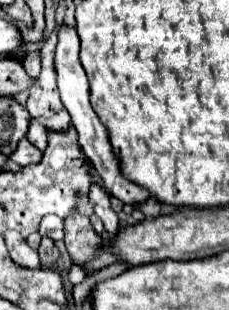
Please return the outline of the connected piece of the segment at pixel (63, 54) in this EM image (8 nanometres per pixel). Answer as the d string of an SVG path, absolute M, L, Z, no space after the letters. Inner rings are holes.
M62 27L60 29L60 35L58 35L58 47L56 47L56 73L58 73L58 89L60 89L60 97L62 97L62 103L66 107L66 111L70 113L72 117L72 123L80 135L80 145L84 149L84 153L88 155L88 159L92 161L94 169L98 171L98 175L102 177L106 189L118 197L122 203L128 203L128 205L140 205L144 203L150 193L140 187L140 185L134 185L132 181L128 181L126 177L122 177L120 173L120 159L114 155L114 149L110 145L110 135L108 135L108 129L100 123L96 111L92 109L90 105L90 89L88 89L88 79L86 79L86 71L78 59L78 49L80 49L80 39L78 39L78 33L74 29L68 29L68 27Z

